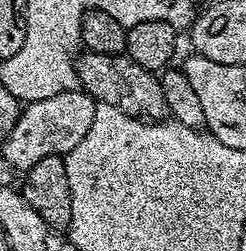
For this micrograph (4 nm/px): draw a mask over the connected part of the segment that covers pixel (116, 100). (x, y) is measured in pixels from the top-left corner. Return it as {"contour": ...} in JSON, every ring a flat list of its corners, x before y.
{"contour":[[84,51,75,62,75,78,78,87,99,104,108,104,136,120,158,122,168,115,165,94,156,73,137,66,126,54,97,54]]}

